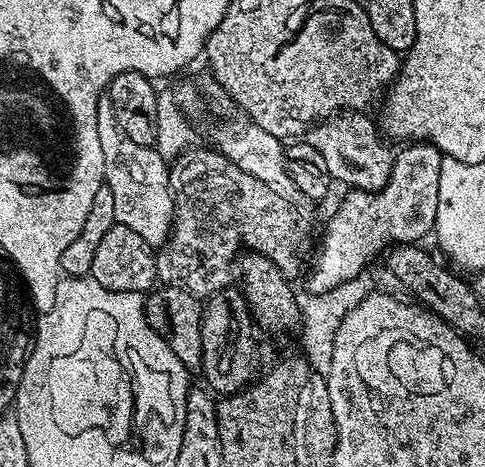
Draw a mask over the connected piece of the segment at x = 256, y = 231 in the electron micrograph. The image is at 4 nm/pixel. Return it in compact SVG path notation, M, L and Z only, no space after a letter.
M189 149L171 160L168 184L174 201L172 231L156 251L157 280L169 287L186 289L197 297L211 297L225 290L231 279L233 282L234 264L245 249L256 252L278 265L278 269L286 277L293 277L292 275L298 274L300 270L303 272L304 258L307 257L308 250L310 255L314 247L313 224L301 218L294 205L286 201L286 197L278 197L278 193L274 193L270 185L262 185L258 177L250 177L250 173L238 169L238 165L234 165L219 151L207 150Z

